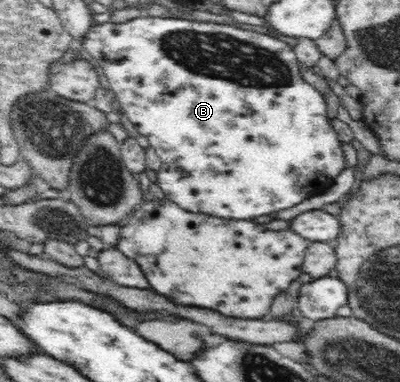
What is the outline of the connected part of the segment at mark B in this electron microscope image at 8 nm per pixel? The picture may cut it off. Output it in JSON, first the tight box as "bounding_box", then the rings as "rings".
{"bounding_box":[77,17,344,220],"rings":[[[136,17],[125,23],[102,23],[92,25],[82,35],[77,44],[86,50],[100,65],[104,77],[108,79],[110,91],[114,91],[123,113],[128,117],[140,134],[148,138],[149,145],[161,159],[161,168],[157,171],[157,184],[166,198],[182,209],[194,213],[205,213],[226,219],[248,220],[260,215],[270,215],[274,211],[288,209],[300,201],[312,197],[329,185],[330,181],[344,169],[344,155],[340,149],[338,133],[330,125],[326,113],[325,98],[312,85],[302,78],[298,67],[298,58],[289,44],[254,31],[238,29],[232,25],[216,25],[204,21],[175,19],[168,17]]]}

